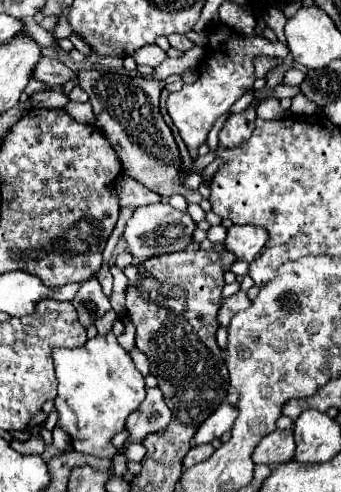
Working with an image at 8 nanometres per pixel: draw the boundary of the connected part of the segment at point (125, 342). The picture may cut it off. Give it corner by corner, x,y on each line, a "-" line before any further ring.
122,318
122,322
124,322
124,334
122,336
118,336
118,342
120,342
120,346
126,350
126,352
132,352
132,348
134,348
134,324
128,320
128,318

